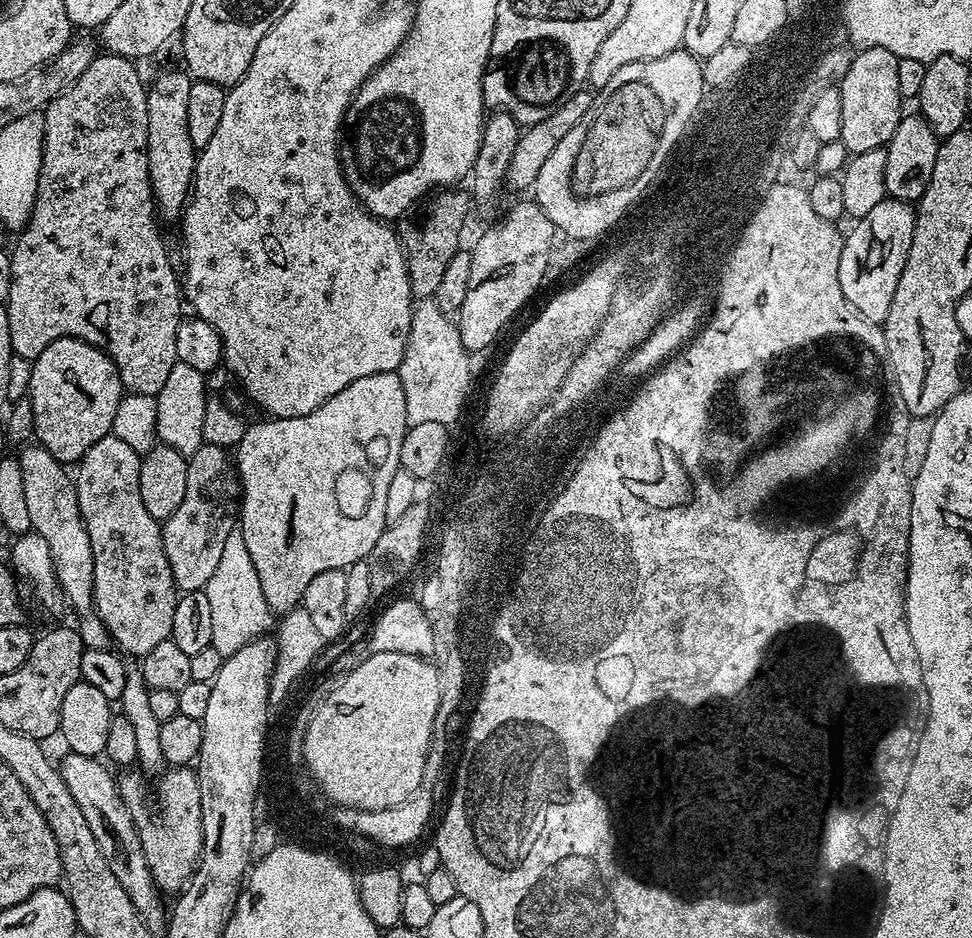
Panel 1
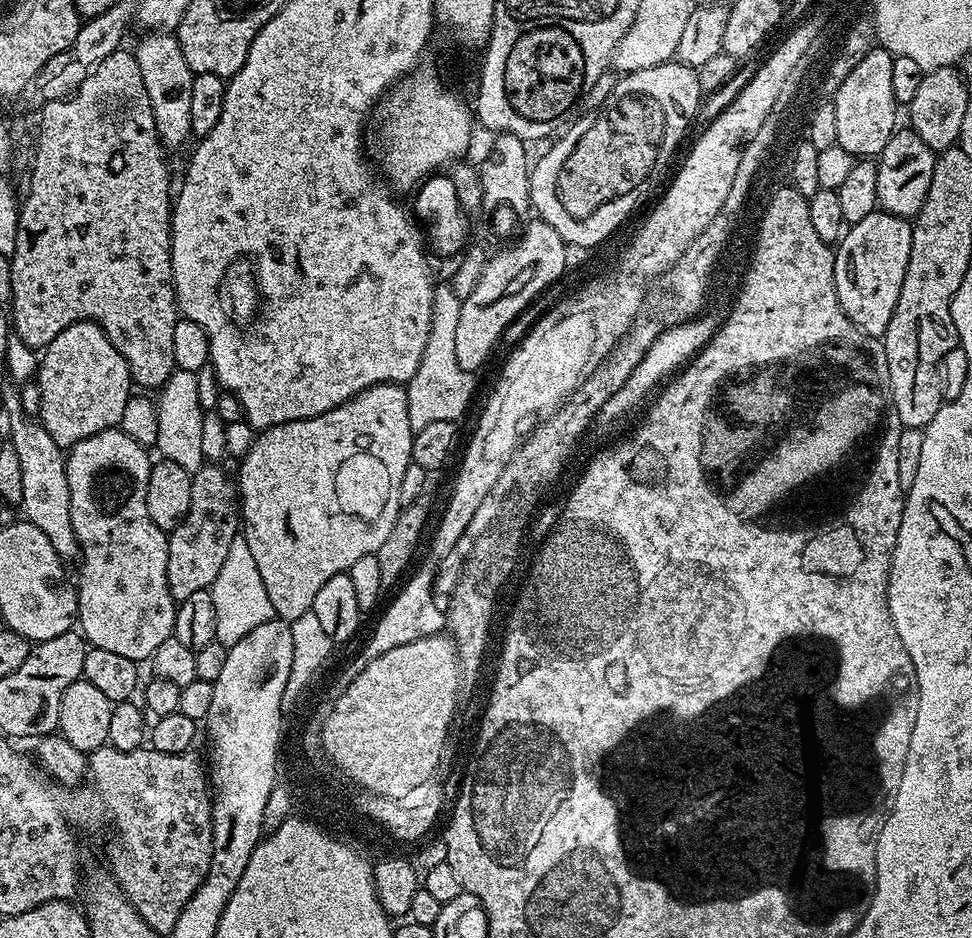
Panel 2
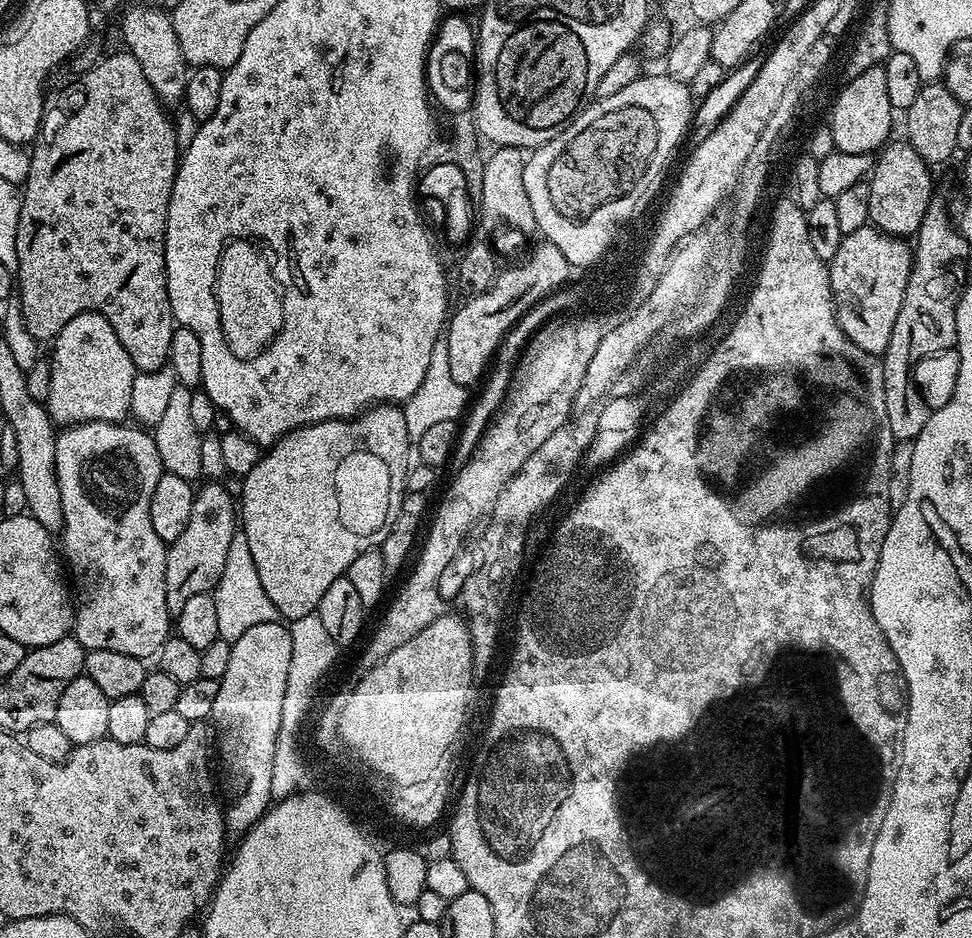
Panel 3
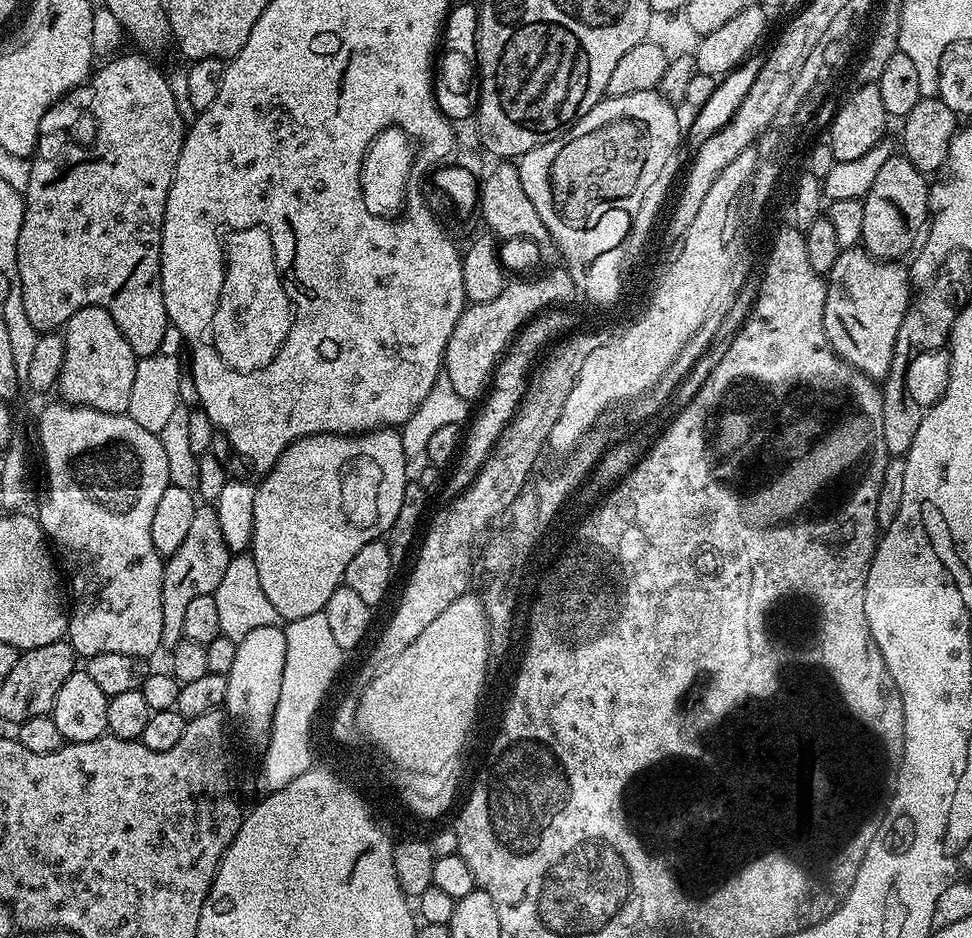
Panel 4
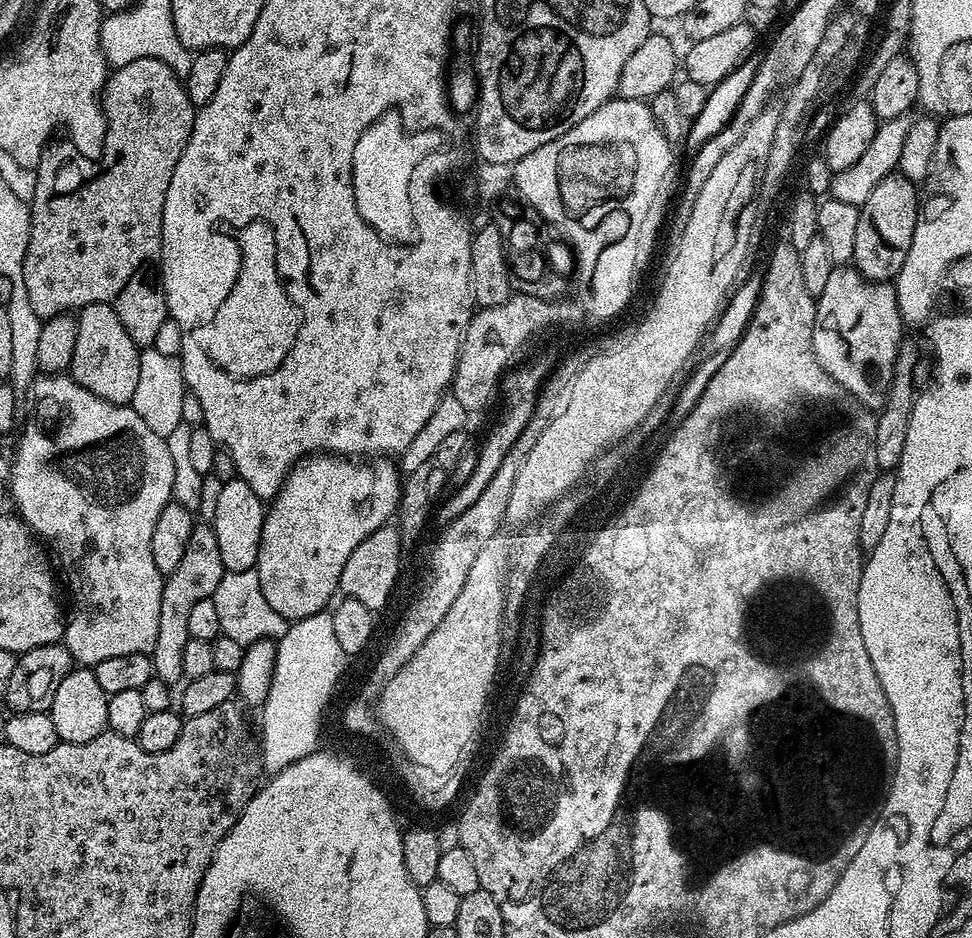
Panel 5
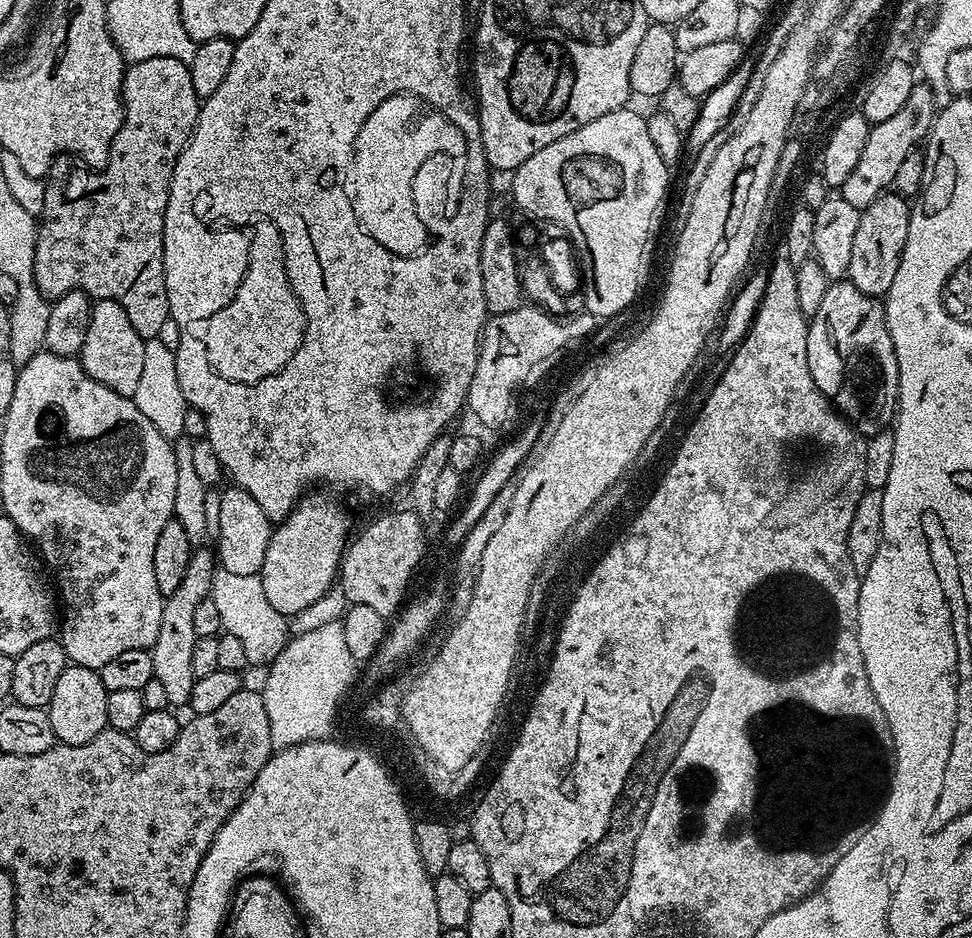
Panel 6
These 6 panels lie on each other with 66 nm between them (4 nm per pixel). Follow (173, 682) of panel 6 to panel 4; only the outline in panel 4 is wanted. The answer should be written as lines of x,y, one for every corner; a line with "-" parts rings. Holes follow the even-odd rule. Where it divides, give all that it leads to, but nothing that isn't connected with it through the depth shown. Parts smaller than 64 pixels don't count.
197,507
194,522
190,522
190,530
186,534
182,546
173,556
164,562
162,578
162,638
161,645
171,650
179,640
184,639
182,621
186,619
186,606
193,598
211,596
216,591
218,582
222,582
222,574
226,574
226,566
230,559
230,551
223,541
222,529
218,524
215,507

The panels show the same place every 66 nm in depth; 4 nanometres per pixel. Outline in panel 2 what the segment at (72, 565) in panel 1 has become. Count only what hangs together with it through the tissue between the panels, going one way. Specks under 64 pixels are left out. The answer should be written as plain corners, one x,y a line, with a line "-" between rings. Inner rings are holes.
11,386
4,392
4,416
9,420
10,443
18,453
22,470
22,498
19,507
24,508
23,519
28,520
54,545
62,558
75,557
78,552
74,522
70,522
70,482
66,482
66,452
50,438
50,430
40,425
39,419
28,416
22,410
19,387

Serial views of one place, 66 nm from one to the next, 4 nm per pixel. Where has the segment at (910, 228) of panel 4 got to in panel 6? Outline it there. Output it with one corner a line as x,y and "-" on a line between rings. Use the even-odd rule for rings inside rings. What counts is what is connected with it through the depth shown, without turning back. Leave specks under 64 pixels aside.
889,190
879,196
870,206
866,206
860,213
858,231
854,233
854,247
850,254
850,266
848,267
847,279
852,281
862,294
883,298
888,295
890,285
894,283
894,274
898,274
898,262
902,262
902,250
906,246
906,234
910,230
910,214
912,209
905,197

